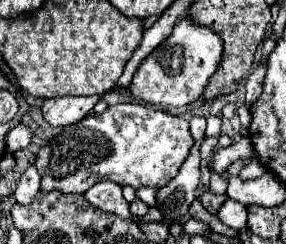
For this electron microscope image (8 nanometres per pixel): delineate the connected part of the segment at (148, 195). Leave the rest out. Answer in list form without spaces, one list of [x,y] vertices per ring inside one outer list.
[[[142,187],[142,189],[136,191],[138,199],[144,201],[148,207],[154,207],[154,205],[156,205],[156,193],[158,193],[158,191],[156,191],[154,187]]]

